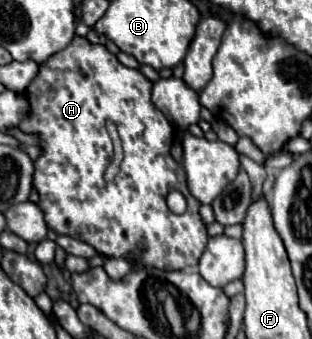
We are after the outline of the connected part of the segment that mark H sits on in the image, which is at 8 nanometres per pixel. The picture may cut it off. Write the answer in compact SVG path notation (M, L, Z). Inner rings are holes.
M76 37L66 49L40 63L40 71L24 95L30 103L30 113L20 121L18 129L38 137L40 155L34 161L34 189L40 195L38 207L44 213L48 229L92 245L102 257L130 259L132 251L140 251L140 257L132 259L132 269L156 267L162 271L182 271L198 265L208 243L206 225L198 213L200 201L188 191L184 169L170 155L176 131L152 103L152 81L144 73L124 67L104 45ZM106 119L116 123L124 151L120 171L110 181L104 173L114 161L114 143L106 131ZM174 189L184 193L188 201L188 209L182 215L174 215L170 209L166 211L166 195Z

